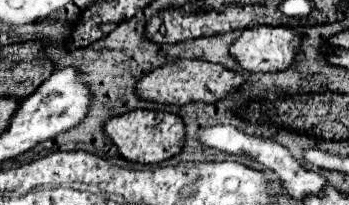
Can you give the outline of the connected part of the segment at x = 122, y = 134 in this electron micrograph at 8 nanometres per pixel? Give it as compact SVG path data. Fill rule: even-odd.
M132 110L122 116L114 116L104 124L104 132L110 142L118 148L120 156L128 162L158 164L176 156L184 144L184 122L180 116L156 110Z

